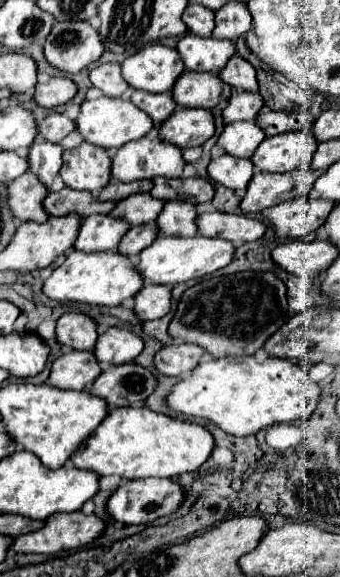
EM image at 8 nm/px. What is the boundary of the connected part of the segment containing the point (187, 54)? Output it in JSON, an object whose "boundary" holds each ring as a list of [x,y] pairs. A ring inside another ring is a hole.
{"boundary":[[[191,32],[183,34],[177,42],[177,50],[187,70],[195,72],[219,72],[227,60],[235,54],[235,42],[201,38]]]}

